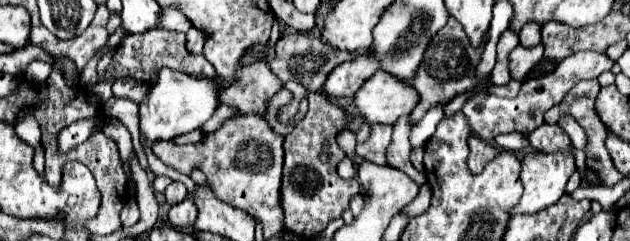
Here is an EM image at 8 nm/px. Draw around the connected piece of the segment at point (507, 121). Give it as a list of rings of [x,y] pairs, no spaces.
[[[576,52],[568,58],[564,58],[554,72],[542,76],[542,78],[530,78],[522,84],[520,94],[516,98],[498,98],[494,94],[480,94],[480,96],[472,96],[462,112],[466,114],[474,134],[486,142],[494,140],[498,134],[508,134],[508,132],[522,132],[522,134],[530,134],[532,130],[536,130],[542,122],[544,122],[544,112],[556,104],[560,104],[560,100],[570,92],[570,88],[580,82],[580,80],[588,80],[588,78],[598,78],[602,72],[612,70],[614,60],[610,60],[606,54],[600,52]]]

